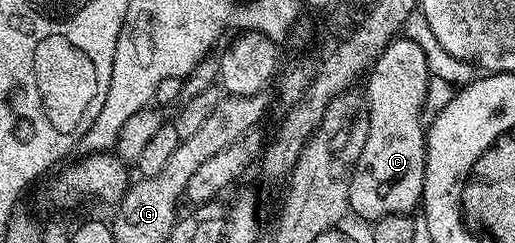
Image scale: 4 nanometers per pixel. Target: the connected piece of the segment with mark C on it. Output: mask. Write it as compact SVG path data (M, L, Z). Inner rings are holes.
M405 36L395 37L378 56L372 69L366 75L366 117L368 135L366 148L358 156L354 176L350 180L350 200L348 205L353 215L368 218L369 223L377 222L382 216L412 214L421 205L424 196L424 148L426 145L426 118L424 122L424 101L428 98L430 75L426 54L418 44Z

